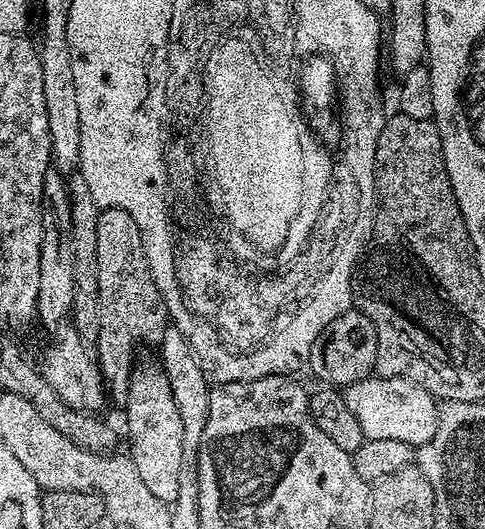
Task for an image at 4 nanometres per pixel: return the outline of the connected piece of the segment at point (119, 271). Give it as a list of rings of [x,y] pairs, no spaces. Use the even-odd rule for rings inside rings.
[[[101,209],[98,215],[98,335],[94,353],[100,362],[100,373],[110,390],[111,400],[113,397],[120,403],[128,400],[128,381],[137,360],[136,344],[148,341],[152,336],[155,338],[169,320],[168,310],[164,307],[164,296],[158,291],[148,262],[138,223],[134,223],[134,219],[130,219],[130,215],[121,209]]]

